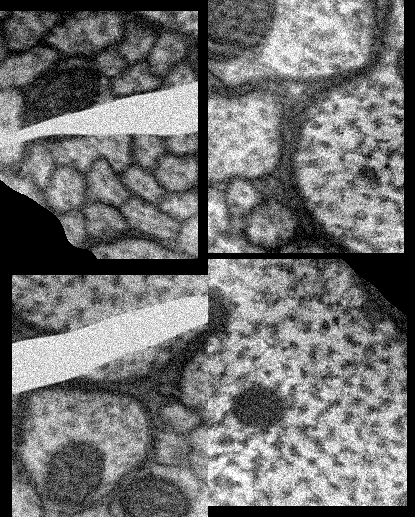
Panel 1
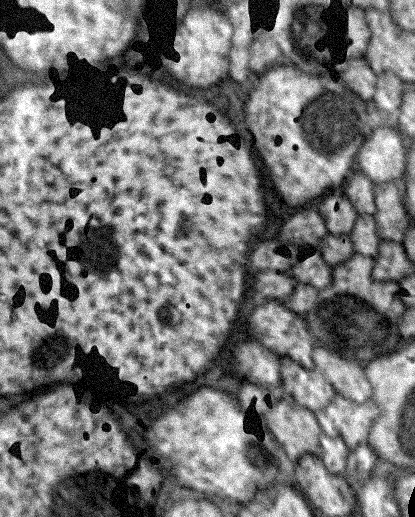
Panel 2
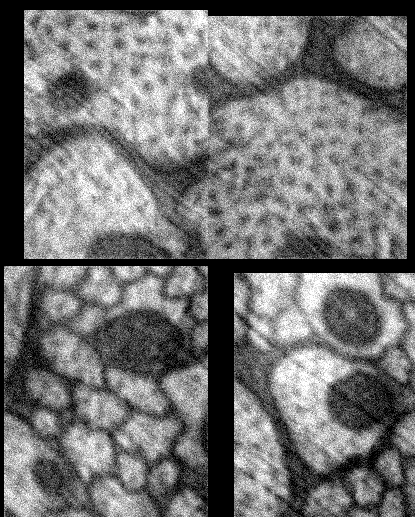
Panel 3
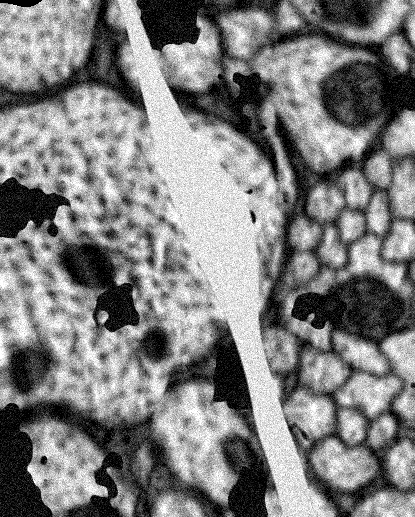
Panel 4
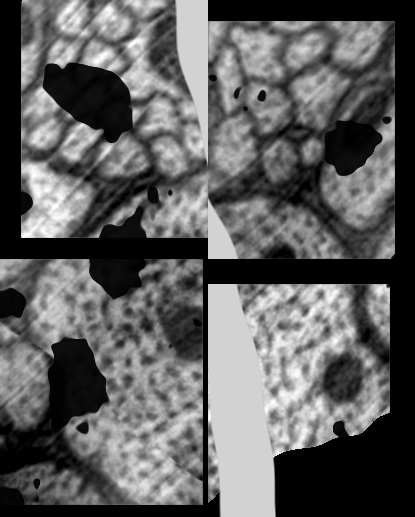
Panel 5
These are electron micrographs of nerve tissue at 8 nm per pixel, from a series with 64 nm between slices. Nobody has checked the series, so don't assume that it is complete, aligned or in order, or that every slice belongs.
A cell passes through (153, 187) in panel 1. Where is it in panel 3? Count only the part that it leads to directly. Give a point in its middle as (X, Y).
(391, 506)

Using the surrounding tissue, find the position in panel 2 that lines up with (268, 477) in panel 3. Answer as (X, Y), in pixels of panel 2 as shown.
(239, 206)

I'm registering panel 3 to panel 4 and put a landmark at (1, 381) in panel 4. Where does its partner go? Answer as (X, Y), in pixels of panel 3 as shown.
(40, 103)

